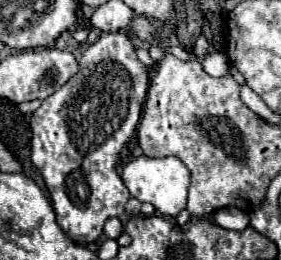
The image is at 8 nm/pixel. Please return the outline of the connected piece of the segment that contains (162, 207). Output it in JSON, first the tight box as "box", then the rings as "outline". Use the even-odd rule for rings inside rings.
{"box":[122,155,190,217],"outline":[[[146,155],[132,159],[124,171],[122,181],[128,187],[130,195],[138,201],[148,201],[156,207],[156,211],[164,217],[176,217],[180,211],[186,209],[186,195],[190,187],[190,171],[188,167],[176,159],[176,157],[164,157],[164,159],[150,159]]]}

